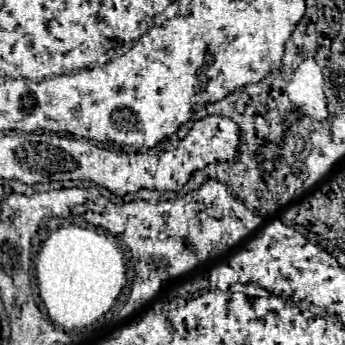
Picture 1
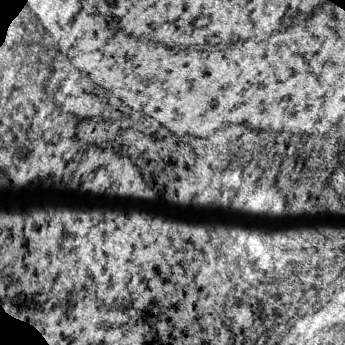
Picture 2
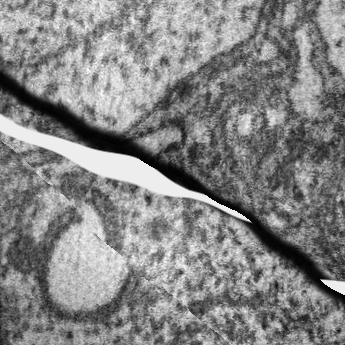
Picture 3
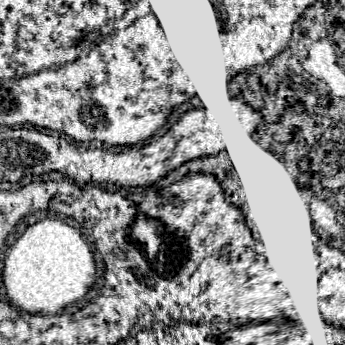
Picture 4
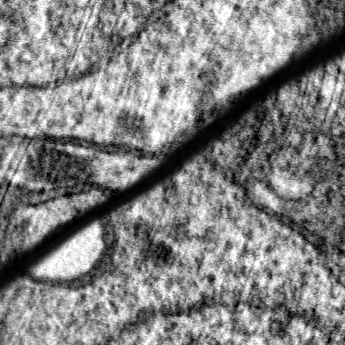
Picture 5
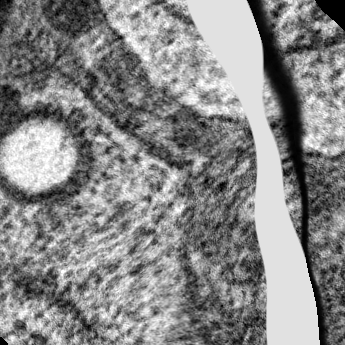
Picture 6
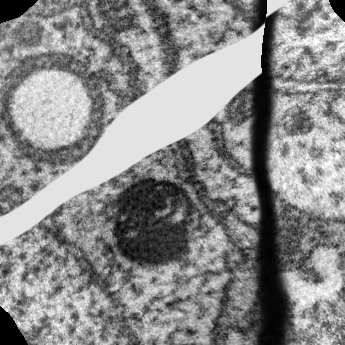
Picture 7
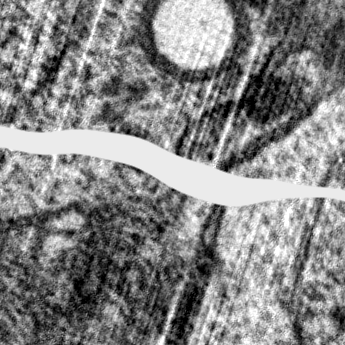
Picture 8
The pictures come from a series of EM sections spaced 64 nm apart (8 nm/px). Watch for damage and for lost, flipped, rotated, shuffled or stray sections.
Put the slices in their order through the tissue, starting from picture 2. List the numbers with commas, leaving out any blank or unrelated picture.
2, 6, 3, 8, 5, 1, 4, 7

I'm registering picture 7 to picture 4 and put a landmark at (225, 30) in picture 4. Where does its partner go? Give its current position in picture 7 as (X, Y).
(282, 142)

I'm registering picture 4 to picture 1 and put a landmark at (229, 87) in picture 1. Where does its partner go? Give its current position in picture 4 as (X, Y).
(239, 67)

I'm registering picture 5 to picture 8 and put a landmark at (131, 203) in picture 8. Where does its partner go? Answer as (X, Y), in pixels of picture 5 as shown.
(201, 163)

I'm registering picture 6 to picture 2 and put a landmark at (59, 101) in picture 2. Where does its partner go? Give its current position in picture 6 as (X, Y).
(85, 54)

